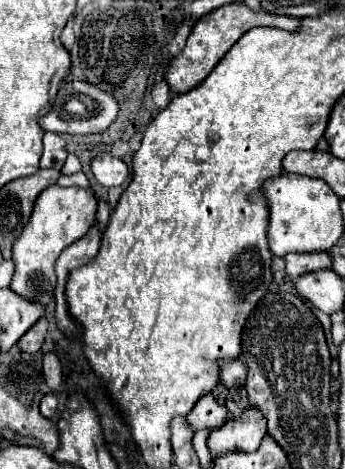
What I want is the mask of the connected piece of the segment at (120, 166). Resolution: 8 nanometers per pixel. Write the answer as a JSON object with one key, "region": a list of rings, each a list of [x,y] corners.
{"region":[[[99,152],[93,160],[91,160],[91,170],[95,174],[95,180],[107,188],[111,186],[119,186],[127,180],[129,170],[127,164],[121,158],[111,156],[109,152]]]}

